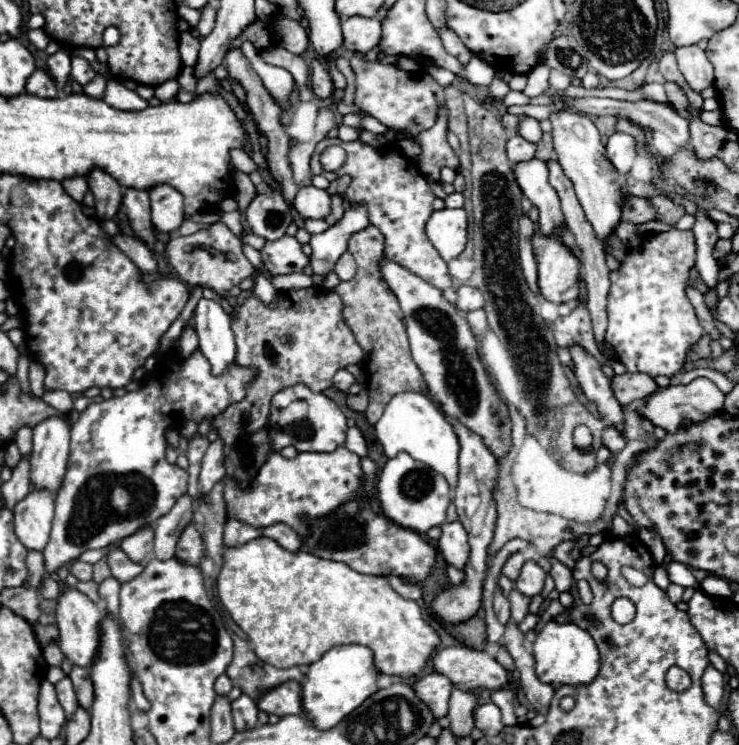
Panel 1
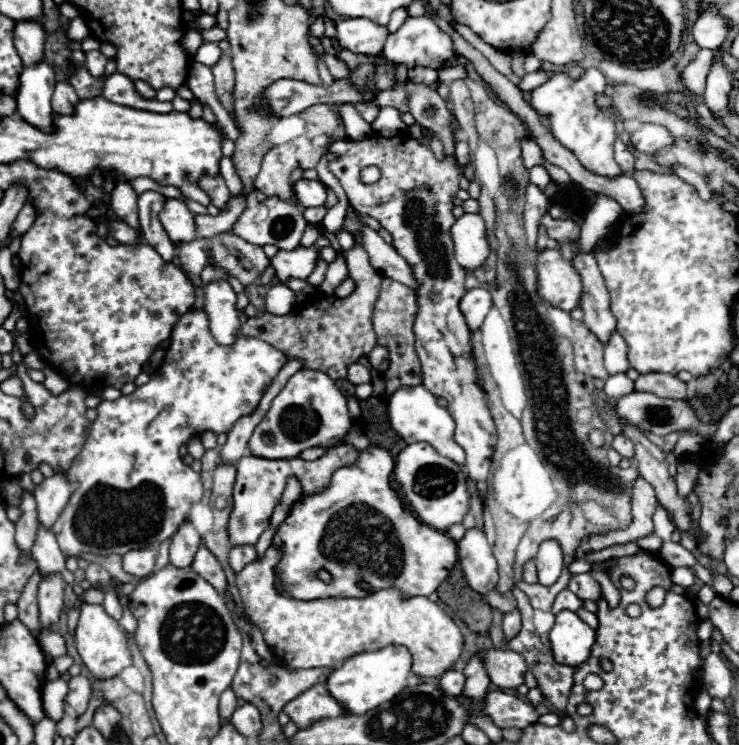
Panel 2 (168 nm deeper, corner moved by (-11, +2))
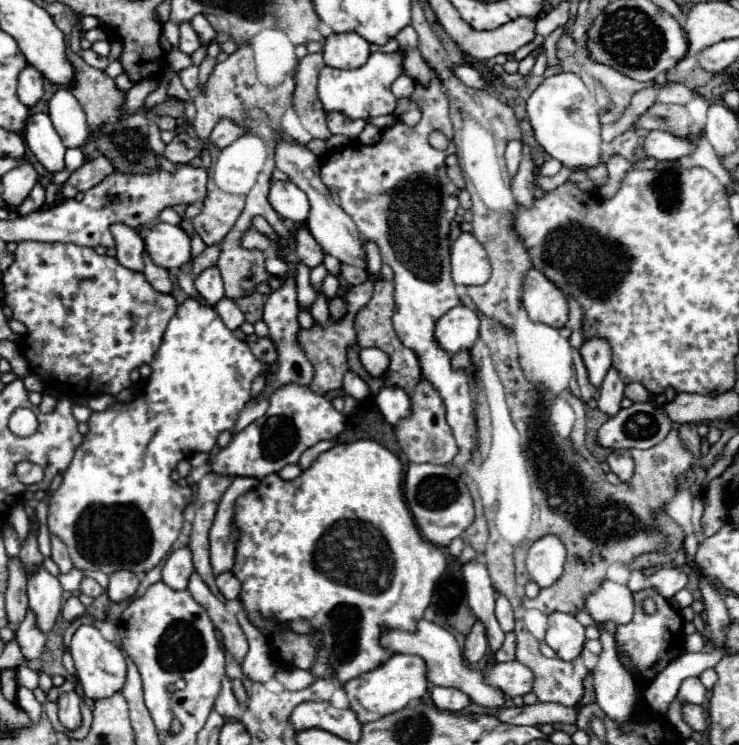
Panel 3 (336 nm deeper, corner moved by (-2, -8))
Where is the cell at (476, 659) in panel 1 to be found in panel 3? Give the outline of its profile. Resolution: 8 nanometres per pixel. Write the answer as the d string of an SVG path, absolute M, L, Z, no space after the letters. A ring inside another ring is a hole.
M519 661L495 663L485 671L485 681L493 687L499 687L505 695L517 697L533 691L533 673Z

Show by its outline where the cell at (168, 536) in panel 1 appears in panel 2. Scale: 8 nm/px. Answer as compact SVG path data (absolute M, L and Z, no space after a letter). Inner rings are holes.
M188 519L182 521L170 539L170 563L176 567L188 567L200 543L202 537L194 529L194 525Z

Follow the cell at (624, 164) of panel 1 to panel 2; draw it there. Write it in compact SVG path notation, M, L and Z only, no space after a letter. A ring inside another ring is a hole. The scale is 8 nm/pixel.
M646 123L646 125L642 125L638 131L634 131L630 135L630 143L632 143L634 151L652 155L660 147L670 145L672 143L672 137L670 137L670 133L668 133L666 127L654 125L654 123Z

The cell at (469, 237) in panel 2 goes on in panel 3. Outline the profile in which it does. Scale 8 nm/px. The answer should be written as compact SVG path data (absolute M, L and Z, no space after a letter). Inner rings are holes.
M461 233L451 251L451 277L457 285L483 285L491 277L491 265L483 245L471 235Z

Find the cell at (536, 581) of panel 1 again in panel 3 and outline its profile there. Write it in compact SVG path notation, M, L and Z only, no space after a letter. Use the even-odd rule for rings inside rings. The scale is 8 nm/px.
M545 535L537 539L527 553L527 571L539 587L553 585L565 565L567 549L557 535Z

